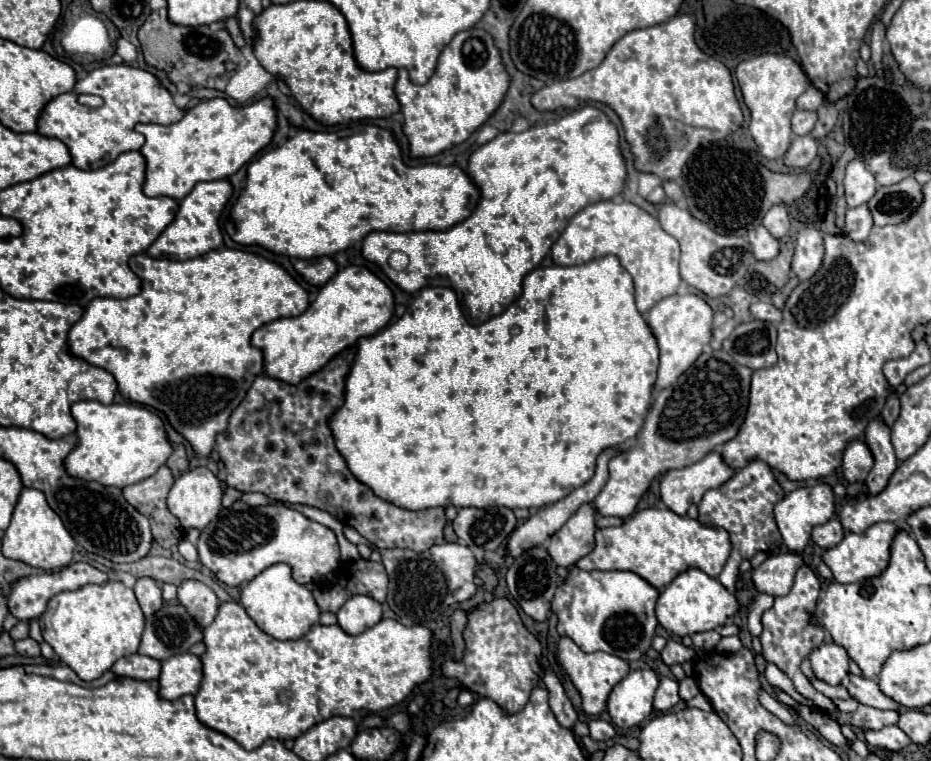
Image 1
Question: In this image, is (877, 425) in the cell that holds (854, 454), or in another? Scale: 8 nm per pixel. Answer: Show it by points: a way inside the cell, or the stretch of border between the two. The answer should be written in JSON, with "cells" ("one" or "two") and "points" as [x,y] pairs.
{"cells":"two","points":[[863,439],[874,457],[874,465],[864,484]]}

